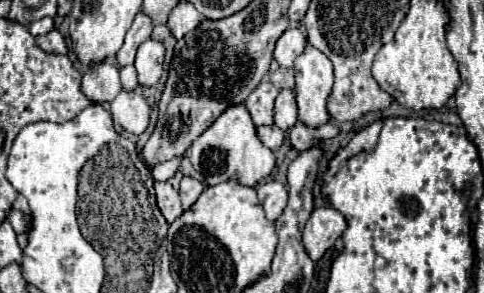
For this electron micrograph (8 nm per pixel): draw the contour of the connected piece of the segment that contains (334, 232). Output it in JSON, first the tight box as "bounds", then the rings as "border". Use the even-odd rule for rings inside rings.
{"bounds":[303,208,347,260],"border":[[[315,208],[303,230],[303,244],[311,260],[319,260],[343,236],[345,228],[347,220],[335,208]]]}

